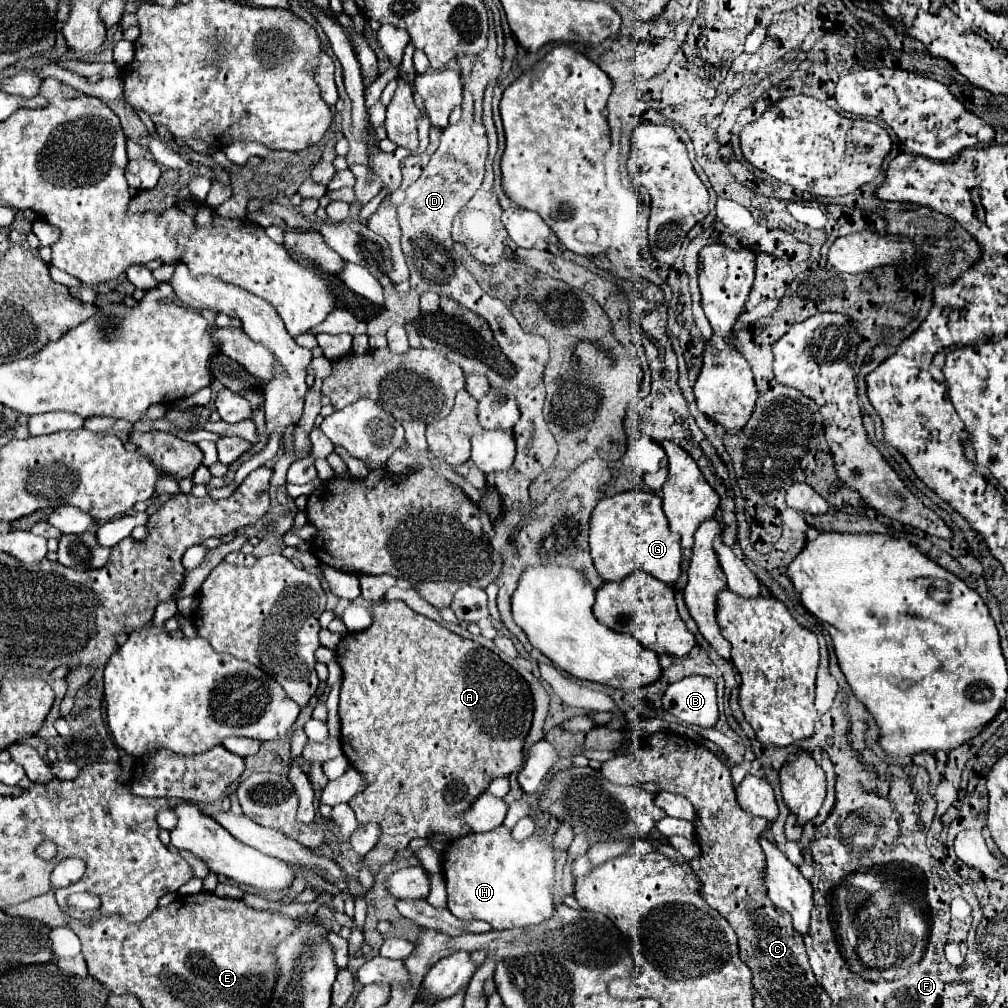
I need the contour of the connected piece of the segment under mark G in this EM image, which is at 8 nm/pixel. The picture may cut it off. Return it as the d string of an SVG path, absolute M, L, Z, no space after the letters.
M629 490L603 498L591 514L591 558L605 582L619 582L635 570L645 570L665 584L675 584L681 574L679 536L669 530L661 498L647 490Z

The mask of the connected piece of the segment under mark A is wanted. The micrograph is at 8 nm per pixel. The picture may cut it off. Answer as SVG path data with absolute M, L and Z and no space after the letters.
M401 600L375 604L373 606L373 624L363 632L347 634L341 640L341 644L337 646L335 654L343 668L343 686L341 686L341 702L339 702L343 754L349 758L351 766L355 770L359 770L367 780L367 788L361 794L353 796L353 800L349 800L349 806L353 808L359 824L377 822L381 826L379 844L391 846L393 850L403 850L409 846L409 842L413 838L427 838L433 832L445 830L453 838L467 834L469 830L457 818L461 814L461 810L469 808L473 804L473 800L481 792L487 790L487 786L491 784L493 778L509 776L513 770L519 770L519 766L523 764L523 744L525 744L525 738L529 734L533 720L533 696L531 696L527 682L509 664L505 664L495 652L479 646L473 640L467 640L467 638L461 638L461 636L449 632L447 628L439 626L437 622L433 622L417 612L411 612L411 608Z

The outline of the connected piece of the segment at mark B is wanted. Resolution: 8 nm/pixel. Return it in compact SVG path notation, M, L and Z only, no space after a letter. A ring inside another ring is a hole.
M687 676L667 688L663 708L683 722L701 728L715 726L719 720L717 686L707 676Z

